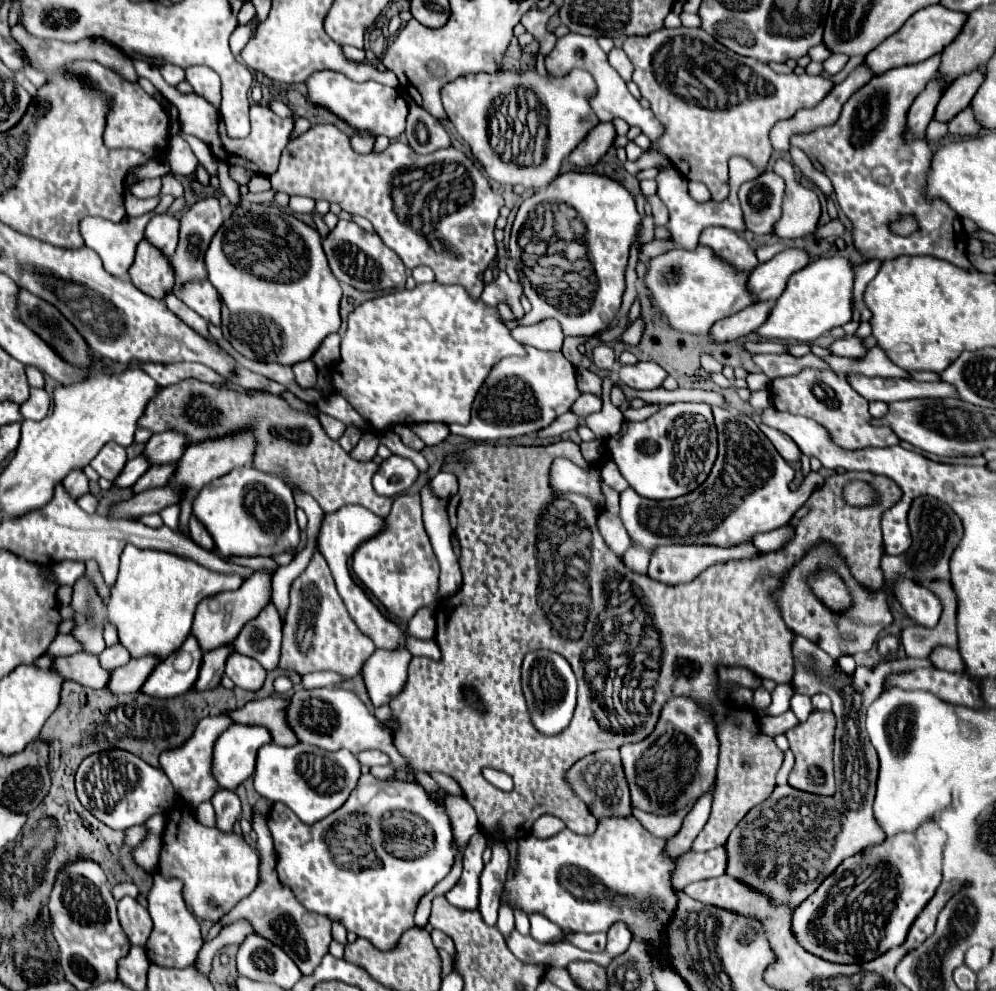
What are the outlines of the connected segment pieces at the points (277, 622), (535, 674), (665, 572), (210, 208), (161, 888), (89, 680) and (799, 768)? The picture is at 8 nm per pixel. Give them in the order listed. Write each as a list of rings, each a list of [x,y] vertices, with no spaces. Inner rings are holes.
[[[270,600],[256,618],[246,622],[240,634],[234,638],[234,650],[258,660],[266,670],[274,670],[280,660],[282,620],[274,602]]]
[[[550,650],[530,652],[522,664],[522,690],[528,704],[530,720],[534,728],[538,728],[538,732],[542,732],[544,736],[556,736],[558,732],[564,732],[568,728],[576,708],[578,686],[572,666],[566,662],[566,658]]]
[[[740,544],[734,548],[714,548],[714,546],[658,546],[652,552],[652,558],[648,566],[647,575],[664,584],[684,584],[694,580],[700,572],[704,572],[708,566],[728,560],[742,560],[742,558],[754,558],[762,552],[754,544]]]
[[[216,198],[198,200],[186,212],[182,212],[182,216],[180,216],[180,242],[178,242],[176,254],[170,258],[170,264],[172,264],[174,274],[176,274],[176,284],[182,286],[188,282],[208,278],[206,276],[206,264],[204,264],[204,252],[208,250],[210,240],[214,238],[214,234],[222,226],[222,222],[224,222],[224,218],[222,218],[222,212],[220,212]]]
[[[158,872],[154,874],[154,886],[148,894],[148,912],[154,922],[150,938],[146,942],[146,954],[154,964],[170,966],[170,968],[188,968],[196,962],[196,956],[204,944],[200,934],[200,924],[192,912],[188,912],[182,900],[182,882],[166,880]]]
[[[78,652],[72,656],[58,656],[50,668],[64,680],[78,682],[80,686],[86,688],[104,688],[110,678],[110,672],[100,668],[98,658],[86,652]]]
[[[814,710],[806,722],[802,722],[796,728],[790,728],[786,732],[788,742],[790,742],[790,750],[796,756],[796,766],[794,766],[794,770],[790,774],[790,786],[806,790],[806,792],[814,792],[814,794],[824,794],[824,796],[834,794],[834,728],[836,728],[836,718],[834,718],[832,712],[818,712],[818,710]],[[812,768],[822,770],[824,784],[816,784],[814,782],[814,778],[810,774]]]

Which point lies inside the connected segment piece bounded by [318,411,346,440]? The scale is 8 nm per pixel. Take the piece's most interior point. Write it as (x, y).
(334, 428)

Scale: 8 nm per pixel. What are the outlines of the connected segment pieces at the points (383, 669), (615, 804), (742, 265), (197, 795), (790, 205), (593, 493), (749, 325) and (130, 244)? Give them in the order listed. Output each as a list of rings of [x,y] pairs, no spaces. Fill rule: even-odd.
[[[376,650],[362,664],[362,678],[374,706],[388,704],[402,690],[410,658],[406,650]]]
[[[602,750],[602,752],[590,754],[590,756],[584,756],[566,772],[566,782],[574,790],[574,794],[590,808],[590,812],[594,814],[596,820],[632,814],[630,792],[628,792],[624,772],[622,772],[618,750]]]
[[[706,228],[700,236],[700,244],[712,248],[718,258],[726,260],[738,272],[750,272],[758,264],[758,258],[748,242],[726,228]]]
[[[214,716],[214,718],[202,718],[194,730],[194,734],[186,740],[186,744],[178,748],[168,748],[166,752],[160,754],[160,768],[164,774],[170,778],[174,784],[178,796],[186,800],[192,808],[196,808],[200,802],[210,800],[218,786],[214,784],[214,778],[210,776],[210,756],[212,756],[212,746],[214,740],[220,736],[222,730],[226,730],[232,724],[228,716]]]
[[[786,160],[774,164],[774,172],[786,180],[786,200],[782,206],[782,220],[778,220],[776,236],[802,238],[814,234],[820,220],[820,200],[814,190],[804,188],[794,180],[792,166]]]
[[[556,458],[550,468],[550,488],[554,492],[582,494],[603,507],[605,497],[600,488],[600,476],[601,470],[598,466],[590,465],[586,469],[568,458]]]
[[[756,302],[756,304],[750,304],[748,308],[744,308],[742,312],[736,312],[736,316],[718,320],[710,328],[710,338],[716,344],[724,344],[724,342],[734,342],[734,340],[754,332],[754,328],[758,328],[758,324],[762,324],[762,320],[766,320],[772,306],[774,306],[774,302]]]
[[[165,195],[162,197],[160,203],[155,209],[144,214],[144,216],[138,216],[138,218],[124,218],[120,224],[114,224],[110,220],[102,220],[102,218],[86,218],[82,220],[80,224],[80,232],[82,232],[82,238],[86,242],[88,248],[96,250],[96,254],[102,258],[104,262],[104,270],[116,278],[126,278],[128,276],[128,268],[132,266],[134,262],[134,254],[136,254],[136,246],[138,242],[144,238],[142,232],[144,232],[144,226],[148,224],[148,220],[156,215],[165,213],[165,210],[173,203],[172,195]]]

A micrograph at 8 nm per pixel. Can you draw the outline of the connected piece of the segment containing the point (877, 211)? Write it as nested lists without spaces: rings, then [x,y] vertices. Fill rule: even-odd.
[[[940,54],[918,64],[904,64],[874,76],[858,88],[854,96],[850,96],[834,126],[818,128],[804,136],[792,136],[790,142],[832,180],[836,200],[854,224],[854,244],[862,254],[870,250],[870,256],[880,260],[896,258],[900,254],[924,254],[948,260],[964,270],[972,270],[972,264],[966,258],[968,236],[960,216],[944,200],[928,200],[924,194],[926,176],[932,164],[930,146],[926,140],[904,142],[900,136],[906,126],[908,108],[938,72],[938,66]],[[882,172],[887,174],[890,184],[879,181]],[[900,214],[916,216],[920,230],[906,238],[890,232],[888,224]]]

